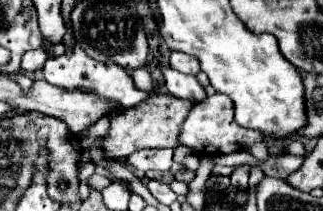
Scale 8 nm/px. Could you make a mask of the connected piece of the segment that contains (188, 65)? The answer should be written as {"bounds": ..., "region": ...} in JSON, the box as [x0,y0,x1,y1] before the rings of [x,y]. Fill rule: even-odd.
{"bounds":[171,51,199,75],"region":[[[177,51],[171,53],[171,67],[181,71],[181,73],[187,73],[187,75],[197,75],[199,73],[197,59],[191,57],[191,55],[185,55],[185,53],[177,53]]]}

